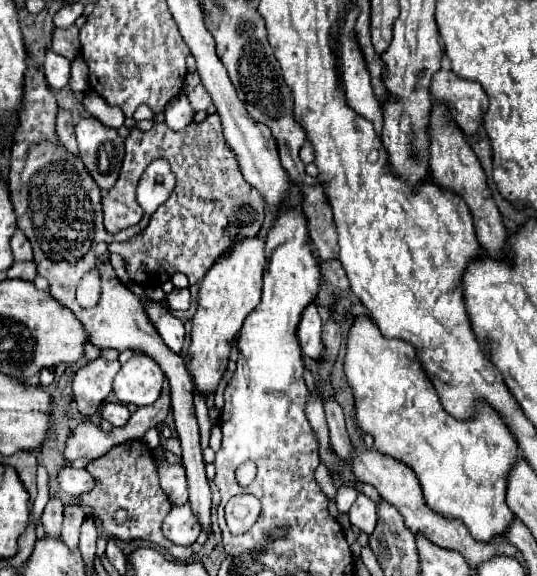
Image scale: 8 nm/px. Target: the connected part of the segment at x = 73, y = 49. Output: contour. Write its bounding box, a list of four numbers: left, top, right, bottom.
[51,26,79,62]

